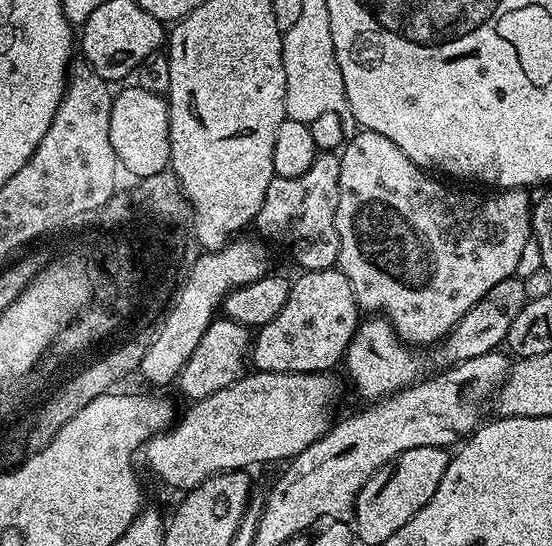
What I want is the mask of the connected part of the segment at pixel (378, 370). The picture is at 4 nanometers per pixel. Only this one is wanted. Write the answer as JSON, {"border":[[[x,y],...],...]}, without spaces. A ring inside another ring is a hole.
{"border":[[[370,315],[359,324],[346,348],[344,366],[354,389],[363,397],[363,402],[381,401],[394,393],[414,385],[423,376],[422,361],[415,350],[399,337],[390,322],[382,315]]]}

